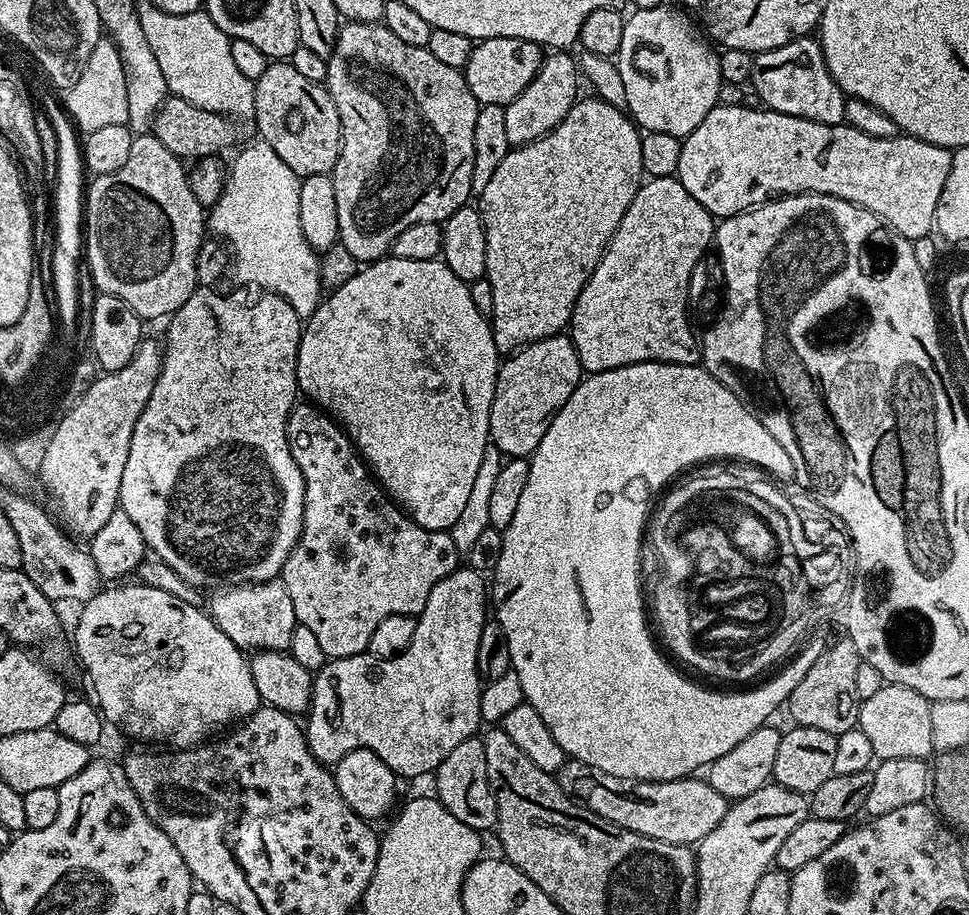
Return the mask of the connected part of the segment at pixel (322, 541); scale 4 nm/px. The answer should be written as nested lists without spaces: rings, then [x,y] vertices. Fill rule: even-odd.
[[[300,402],[293,407],[288,416],[288,441],[290,442],[290,454],[294,454],[294,462],[298,462],[298,470],[302,470],[304,479],[304,525],[290,558],[286,558],[284,563],[282,579],[286,586],[286,594],[290,594],[290,602],[294,602],[296,623],[307,626],[318,637],[325,657],[359,656],[367,653],[370,634],[374,634],[374,629],[378,627],[378,622],[382,622],[382,618],[390,618],[390,614],[419,616],[426,606],[426,598],[430,598],[430,592],[434,590],[434,586],[438,586],[438,582],[442,582],[442,578],[446,578],[457,568],[461,563],[462,554],[454,546],[451,531],[426,530],[422,526],[418,526],[403,508],[389,502],[388,493],[374,479],[368,465],[364,463],[364,457],[356,451],[356,445],[349,440],[347,432],[319,407],[308,402]]]

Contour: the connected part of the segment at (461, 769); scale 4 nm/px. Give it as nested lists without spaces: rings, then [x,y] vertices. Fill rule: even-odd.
[[[479,735],[471,736],[466,742],[454,746],[450,754],[436,768],[434,773],[436,789],[434,795],[437,800],[458,818],[458,822],[466,822],[466,826],[475,832],[487,833],[486,830],[496,827],[496,799],[490,786],[490,778],[486,774],[486,750],[484,741]]]

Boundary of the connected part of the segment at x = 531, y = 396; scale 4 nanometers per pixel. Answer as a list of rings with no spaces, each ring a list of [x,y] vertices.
[[[561,334],[528,344],[520,351],[511,353],[505,360],[508,361],[505,364],[503,361],[494,372],[496,393],[494,402],[490,406],[488,434],[491,443],[505,457],[528,458],[538,446],[538,442],[542,442],[542,434],[550,430],[550,422],[554,422],[554,414],[558,414],[558,410],[566,406],[566,398],[570,398],[570,394],[574,394],[574,390],[580,385],[582,369],[578,350],[574,346],[571,335]]]

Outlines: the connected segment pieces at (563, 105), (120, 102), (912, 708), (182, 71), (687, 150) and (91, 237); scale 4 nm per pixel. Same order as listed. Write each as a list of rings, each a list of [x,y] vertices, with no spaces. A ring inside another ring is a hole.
[[[556,50],[551,54],[545,55],[543,62],[540,64],[538,74],[514,98],[510,103],[504,105],[506,114],[506,138],[509,145],[519,146],[529,144],[554,130],[566,114],[576,105],[578,93],[576,93],[576,78],[578,79],[578,60],[575,55],[568,50]]]
[[[101,36],[90,58],[87,59],[78,82],[72,85],[65,96],[64,106],[81,135],[94,133],[101,127],[127,123],[129,106],[126,101],[125,71],[122,70],[122,60],[111,39]]]
[[[885,683],[878,694],[862,701],[860,706],[860,719],[858,727],[870,738],[873,757],[877,761],[890,758],[918,758],[919,760],[931,757],[934,749],[930,738],[930,702],[918,690],[910,690],[901,684]]]
[[[150,2],[136,5],[138,22],[142,22],[142,31],[146,33],[146,42],[150,42],[150,50],[154,58],[158,58],[158,67],[162,69],[162,78],[166,78],[166,86],[173,96],[180,96],[194,106],[202,106],[202,110],[223,112],[225,116],[237,121],[251,121],[256,115],[254,110],[255,83],[246,78],[239,70],[234,58],[230,58],[232,40],[208,16],[207,11],[191,12],[190,14],[170,14]]]
[[[717,103],[716,107],[710,110],[710,114],[706,114],[706,118],[702,118],[702,122],[698,122],[696,129],[689,136],[683,137],[680,153],[678,154],[678,170],[675,174],[676,179],[682,182],[682,186],[686,186],[686,190],[690,190],[690,194],[694,194],[694,198],[698,198],[698,202],[702,202],[702,206],[712,217],[737,216],[739,212],[747,212],[749,208],[766,204],[773,198],[797,196],[799,192],[813,192],[814,194],[826,194],[834,198],[842,198],[846,202],[854,202],[866,210],[875,212],[876,217],[884,221],[892,231],[897,232],[899,236],[905,236],[910,241],[929,235],[933,231],[936,223],[936,211],[938,210],[938,202],[936,200],[942,198],[942,186],[946,186],[946,178],[950,174],[953,149],[934,146],[930,142],[919,140],[907,134],[898,134],[894,138],[870,138],[870,134],[862,134],[862,130],[854,130],[845,123],[823,124],[822,122],[814,122],[813,120],[798,118],[790,114],[773,112],[763,106],[743,108],[740,104],[724,103]],[[876,196],[929,196],[931,199],[928,200],[928,212],[887,212],[886,209],[879,208],[876,205]]]
[[[133,135],[130,158],[126,158],[126,162],[122,165],[122,170],[114,170],[114,174],[97,176],[87,185],[86,203],[82,213],[82,232],[86,237],[86,266],[92,272],[97,289],[103,295],[122,298],[122,302],[126,302],[126,306],[130,306],[140,315],[141,321],[156,320],[159,316],[164,316],[163,318],[171,317],[172,313],[177,312],[192,297],[192,293],[198,287],[196,259],[198,258],[200,245],[206,239],[206,208],[194,196],[189,173],[186,171],[180,157],[170,154],[170,150],[166,150],[166,146],[162,146],[162,142],[158,142],[158,138],[154,135]]]

